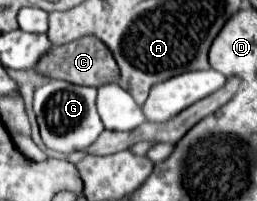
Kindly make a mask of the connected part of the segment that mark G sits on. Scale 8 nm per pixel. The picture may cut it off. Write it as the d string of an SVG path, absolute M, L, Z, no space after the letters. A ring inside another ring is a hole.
M51 79L49 83L41 85L33 97L33 111L37 115L45 147L59 153L73 153L85 151L89 145L93 145L105 129L95 107L95 99L97 99L95 87L81 87L59 79Z

